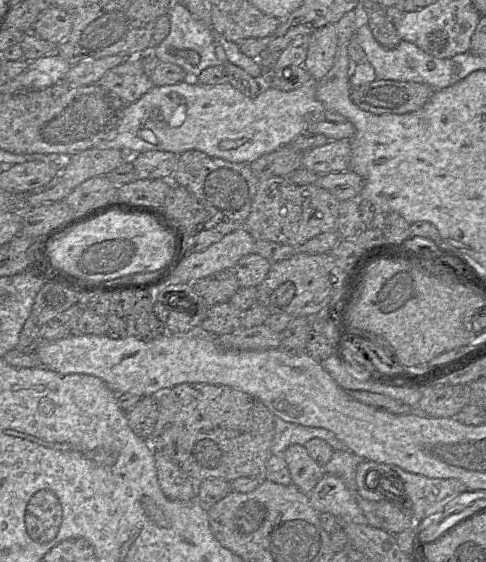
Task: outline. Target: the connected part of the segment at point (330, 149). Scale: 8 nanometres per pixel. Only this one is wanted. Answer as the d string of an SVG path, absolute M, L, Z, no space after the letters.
M342 139L303 152L302 168L317 174L328 174L348 170L350 161L350 140Z

